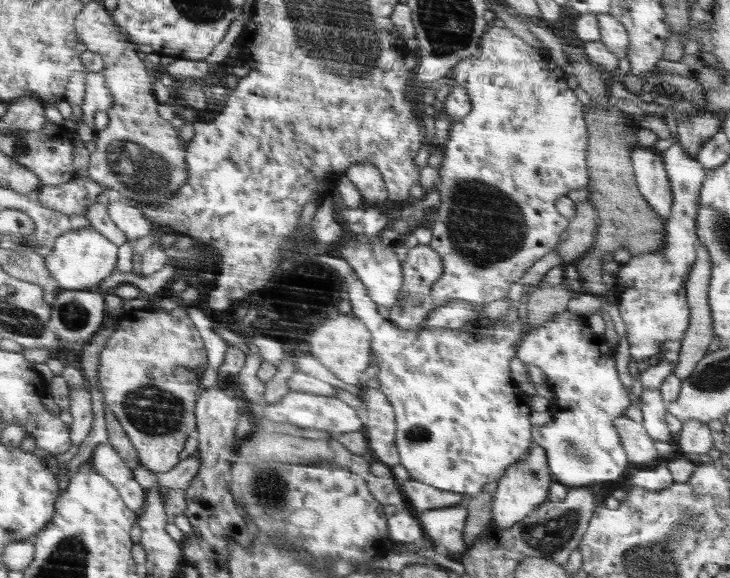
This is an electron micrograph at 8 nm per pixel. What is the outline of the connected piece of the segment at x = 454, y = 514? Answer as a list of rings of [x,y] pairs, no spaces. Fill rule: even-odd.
[[[466,504],[428,510],[416,516],[426,537],[446,548],[450,555],[459,558],[468,549],[463,535],[469,516]]]

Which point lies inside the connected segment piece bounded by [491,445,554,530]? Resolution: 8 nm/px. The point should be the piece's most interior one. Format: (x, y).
(524, 487)

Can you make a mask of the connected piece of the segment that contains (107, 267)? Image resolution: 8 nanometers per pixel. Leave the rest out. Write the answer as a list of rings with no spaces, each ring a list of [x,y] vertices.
[[[88,226],[61,235],[56,250],[52,251],[52,255],[46,257],[45,261],[52,276],[59,282],[58,290],[89,290],[114,272],[117,248],[114,242],[104,237],[97,229]]]

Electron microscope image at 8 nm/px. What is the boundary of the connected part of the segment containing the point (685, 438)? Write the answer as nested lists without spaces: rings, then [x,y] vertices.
[[[688,420],[683,423],[683,428],[678,438],[678,446],[683,456],[696,461],[701,455],[707,454],[712,448],[712,438],[706,423],[698,420]]]

